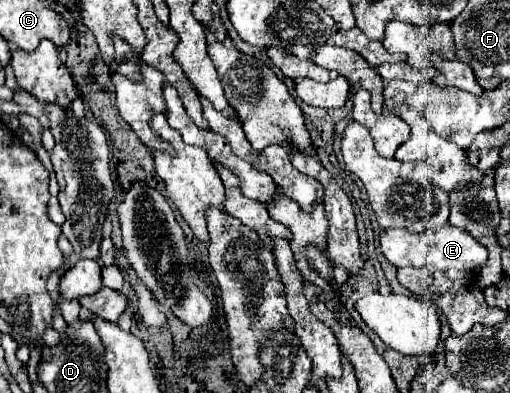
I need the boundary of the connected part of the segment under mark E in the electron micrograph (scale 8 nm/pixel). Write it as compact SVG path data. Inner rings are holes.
M442 226L442 228L428 228L426 232L412 234L408 230L384 230L380 236L382 254L396 266L434 266L442 272L448 272L450 280L456 278L470 278L474 280L476 274L480 274L482 266L488 260L488 250L476 242L466 230L460 230L456 226Z

